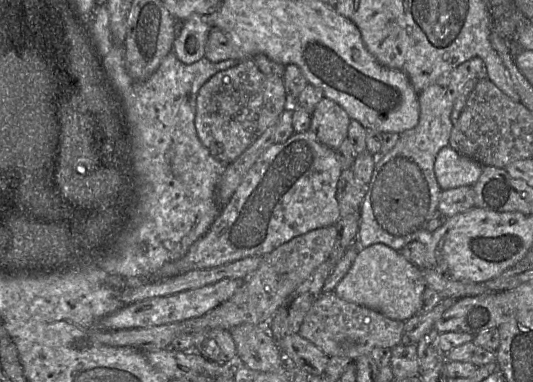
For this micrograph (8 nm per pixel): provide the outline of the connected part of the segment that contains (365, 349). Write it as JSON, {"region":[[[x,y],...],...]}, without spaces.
{"region":[[[332,291],[322,294],[311,306],[303,319],[298,334],[319,347],[327,357],[347,357],[356,360],[361,355],[370,354],[371,350],[376,347],[393,348],[401,343],[403,332],[403,321],[390,319],[375,310],[347,302],[340,298],[336,291]]]}

